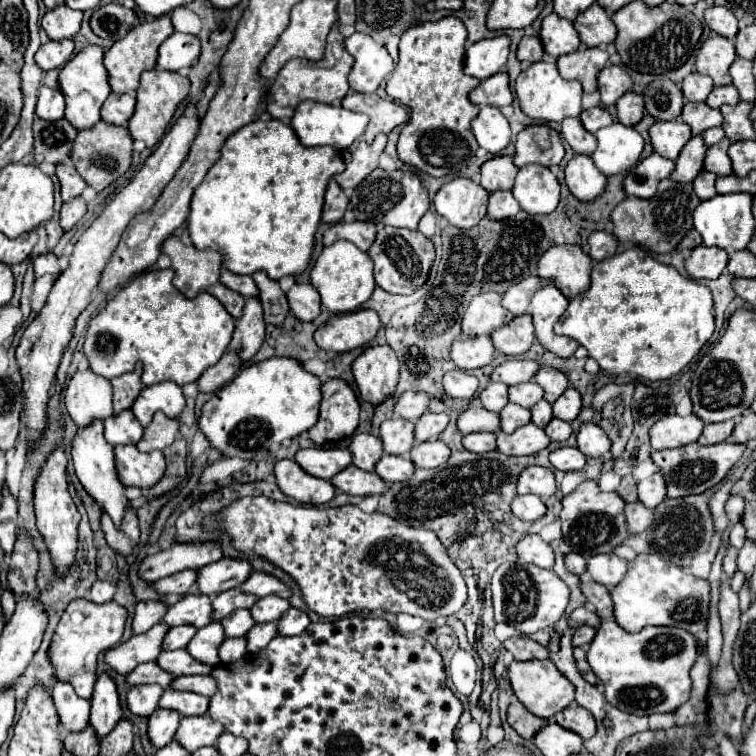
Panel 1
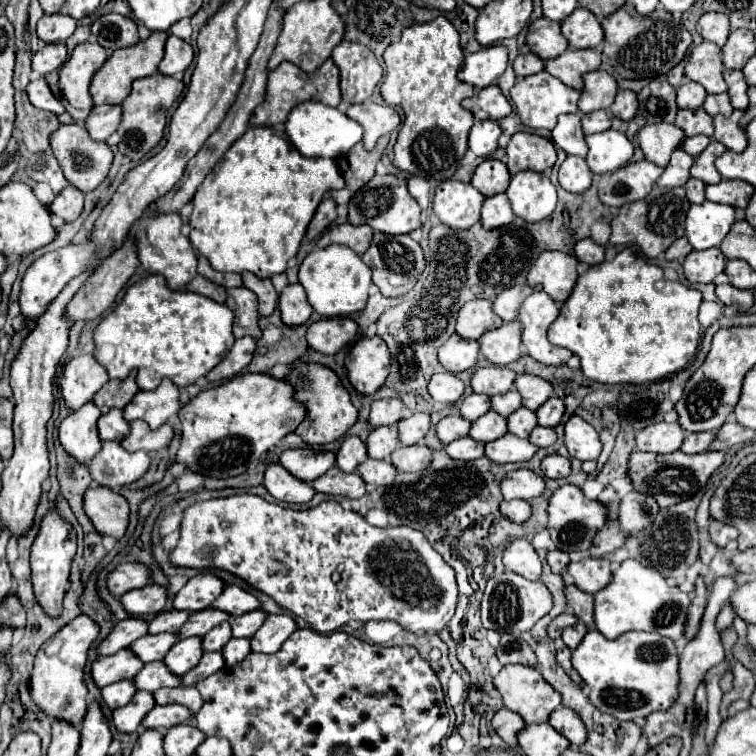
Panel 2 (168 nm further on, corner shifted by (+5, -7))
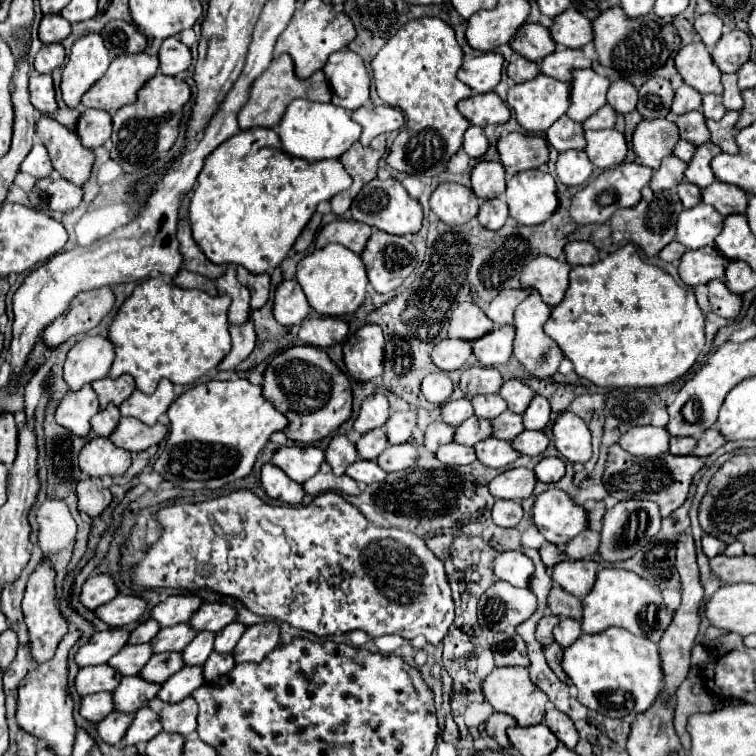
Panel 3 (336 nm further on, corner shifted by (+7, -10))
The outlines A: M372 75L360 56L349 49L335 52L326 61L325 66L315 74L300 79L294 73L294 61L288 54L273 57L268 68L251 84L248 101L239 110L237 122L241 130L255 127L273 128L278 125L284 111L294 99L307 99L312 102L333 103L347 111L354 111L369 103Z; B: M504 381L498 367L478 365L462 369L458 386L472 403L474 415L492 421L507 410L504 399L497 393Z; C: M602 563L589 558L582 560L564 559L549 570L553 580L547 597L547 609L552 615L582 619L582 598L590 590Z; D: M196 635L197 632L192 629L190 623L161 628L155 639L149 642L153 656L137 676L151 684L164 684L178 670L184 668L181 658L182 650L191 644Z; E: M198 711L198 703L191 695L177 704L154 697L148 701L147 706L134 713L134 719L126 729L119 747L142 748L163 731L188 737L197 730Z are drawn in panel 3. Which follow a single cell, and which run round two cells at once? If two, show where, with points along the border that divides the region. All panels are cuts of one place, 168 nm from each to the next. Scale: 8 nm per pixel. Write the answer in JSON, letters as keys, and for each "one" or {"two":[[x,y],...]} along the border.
{"A":{"two":[[321,69],[329,83],[332,95],[330,98],[331,102]]},"B":{"two":[[496,393],[472,395],[468,398]]},"C":{"two":[[553,583],[557,583],[580,601]]},"D":{"two":[[180,653],[178,651],[163,651],[153,654]]},"E":{"two":[[146,707],[149,707],[158,716],[162,731]]}}

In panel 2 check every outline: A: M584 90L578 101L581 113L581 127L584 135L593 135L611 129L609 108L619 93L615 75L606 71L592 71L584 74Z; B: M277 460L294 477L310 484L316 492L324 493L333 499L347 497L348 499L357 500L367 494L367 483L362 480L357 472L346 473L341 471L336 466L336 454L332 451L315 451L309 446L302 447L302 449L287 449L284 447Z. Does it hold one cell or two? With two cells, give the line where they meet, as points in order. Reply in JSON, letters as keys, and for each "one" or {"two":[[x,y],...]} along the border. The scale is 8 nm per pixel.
{"A":{"two":[[608,111],[600,109],[581,114]]},"B":{"two":[[335,466],[332,466],[308,483]]}}

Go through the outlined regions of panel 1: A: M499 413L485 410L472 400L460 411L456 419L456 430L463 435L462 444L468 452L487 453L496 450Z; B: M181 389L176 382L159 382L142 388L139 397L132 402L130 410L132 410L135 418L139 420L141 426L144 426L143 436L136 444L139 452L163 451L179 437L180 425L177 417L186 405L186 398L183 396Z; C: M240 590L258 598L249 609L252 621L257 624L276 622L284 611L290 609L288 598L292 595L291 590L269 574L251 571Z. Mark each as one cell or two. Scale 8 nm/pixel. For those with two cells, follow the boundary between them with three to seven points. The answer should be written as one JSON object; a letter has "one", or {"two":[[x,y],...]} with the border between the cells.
{"A":{"two":[[496,433],[494,431],[478,431],[463,435]]},"B":{"two":[[176,418],[167,417],[162,412],[157,412],[144,427]]},"C":{"two":[[258,599],[270,594],[276,594],[287,599]]}}

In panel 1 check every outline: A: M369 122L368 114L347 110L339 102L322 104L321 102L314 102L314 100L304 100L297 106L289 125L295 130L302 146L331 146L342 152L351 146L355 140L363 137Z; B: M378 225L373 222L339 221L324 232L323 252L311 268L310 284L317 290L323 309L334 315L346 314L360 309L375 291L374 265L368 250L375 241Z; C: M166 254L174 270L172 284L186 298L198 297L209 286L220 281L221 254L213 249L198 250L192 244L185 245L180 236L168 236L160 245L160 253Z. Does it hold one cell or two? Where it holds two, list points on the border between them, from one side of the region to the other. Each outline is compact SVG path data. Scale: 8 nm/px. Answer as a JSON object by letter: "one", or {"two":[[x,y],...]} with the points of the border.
{"A":"one","B":{"two":[[324,246],[341,239],[351,241],[367,253]]},"C":"one"}

